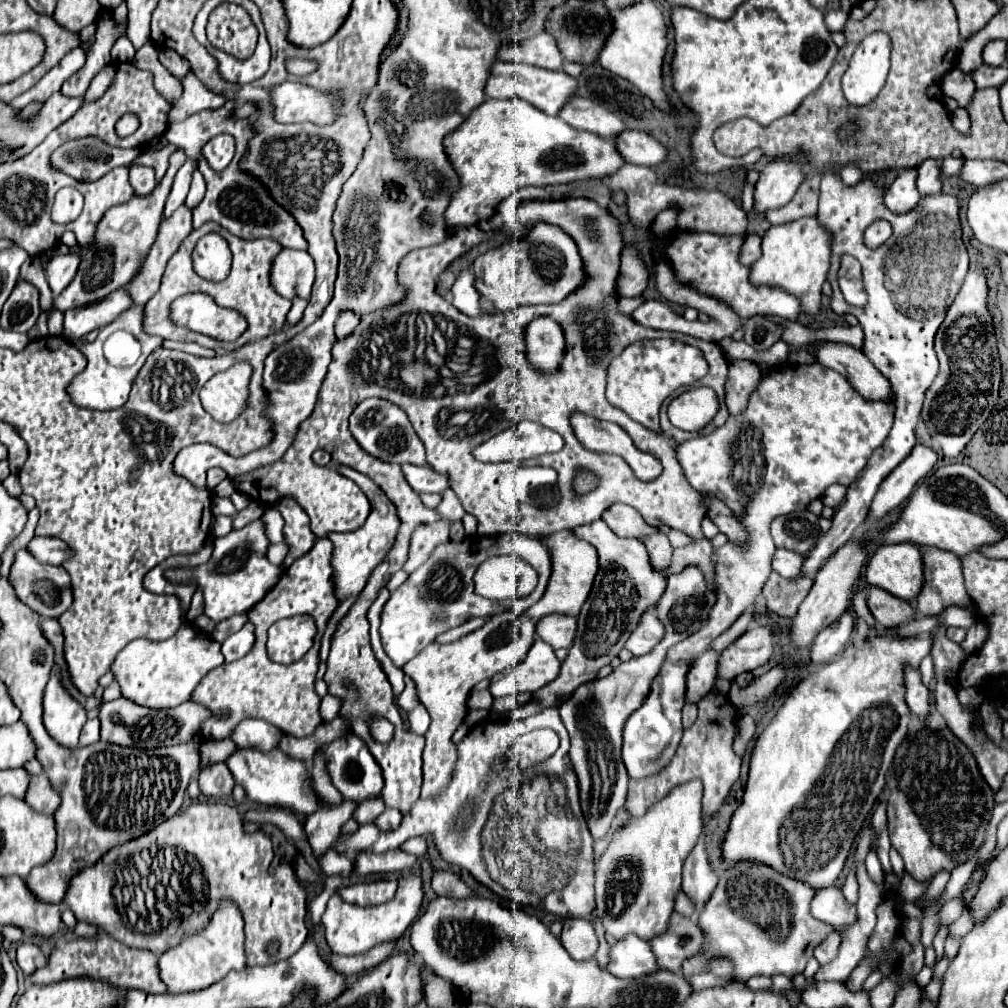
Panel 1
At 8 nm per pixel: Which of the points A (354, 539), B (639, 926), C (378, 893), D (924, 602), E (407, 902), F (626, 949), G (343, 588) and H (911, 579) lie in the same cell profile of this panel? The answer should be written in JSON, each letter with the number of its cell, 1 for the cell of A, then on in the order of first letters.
{"A":1,"B":2,"C":3,"D":4,"E":5,"F":6,"G":1,"H":7}

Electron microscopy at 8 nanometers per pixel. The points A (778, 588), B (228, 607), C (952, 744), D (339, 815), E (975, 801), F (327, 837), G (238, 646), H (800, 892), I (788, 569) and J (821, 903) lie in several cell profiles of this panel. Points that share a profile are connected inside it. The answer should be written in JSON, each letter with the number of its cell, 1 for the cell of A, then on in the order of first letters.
{"A":1,"B":2,"C":3,"D":4,"E":3,"F":4,"G":5,"H":6,"I":7,"J":8}

